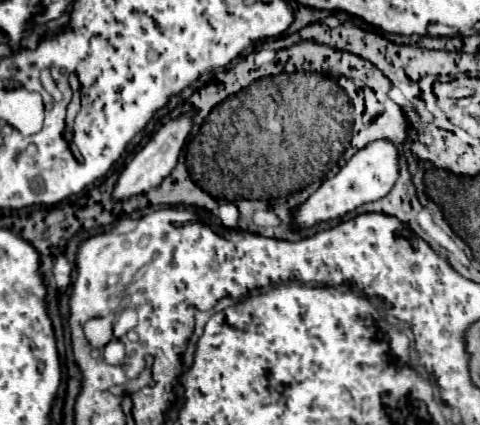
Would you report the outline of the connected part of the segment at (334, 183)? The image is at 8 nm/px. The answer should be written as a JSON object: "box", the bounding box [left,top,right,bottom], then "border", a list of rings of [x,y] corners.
{"box":[294,139,400,227],"border":[[[376,139],[362,147],[356,155],[352,155],[346,165],[328,181],[322,183],[322,187],[294,211],[294,225],[296,227],[312,227],[314,223],[336,219],[364,203],[372,203],[382,199],[386,195],[400,173],[398,163],[398,147],[390,139]]]}

